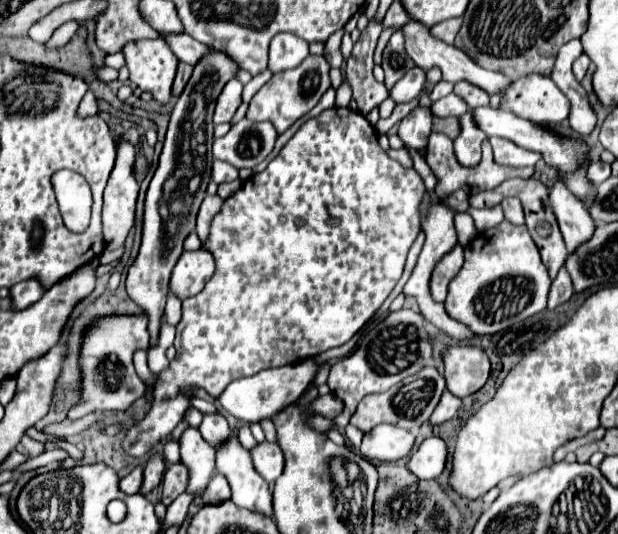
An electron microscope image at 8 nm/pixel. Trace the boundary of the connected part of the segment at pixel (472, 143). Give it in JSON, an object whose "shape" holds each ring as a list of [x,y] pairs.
{"shape":[[[468,110],[464,116],[458,116],[458,124],[460,132],[454,138],[454,156],[462,166],[472,168],[480,162],[480,144],[486,136],[474,122],[472,110]]]}

